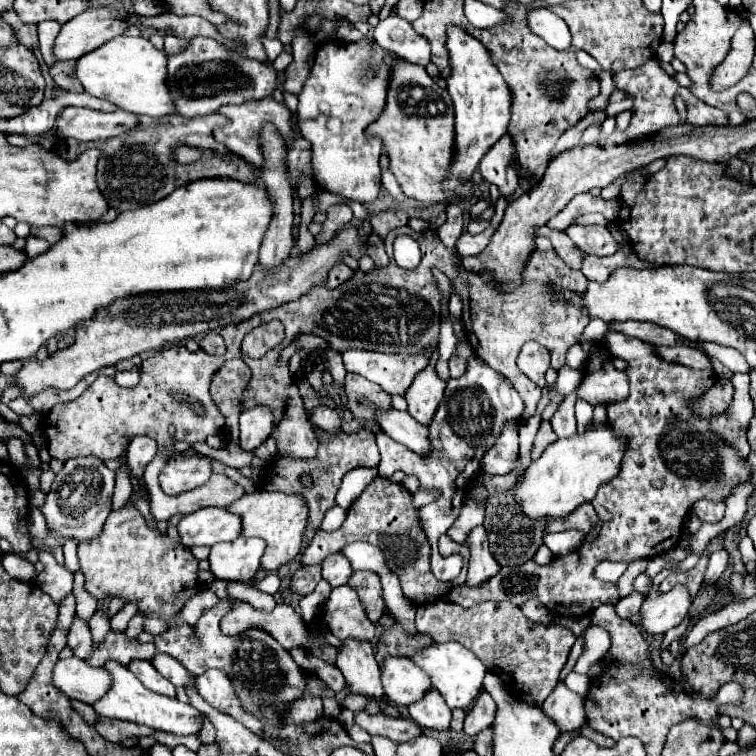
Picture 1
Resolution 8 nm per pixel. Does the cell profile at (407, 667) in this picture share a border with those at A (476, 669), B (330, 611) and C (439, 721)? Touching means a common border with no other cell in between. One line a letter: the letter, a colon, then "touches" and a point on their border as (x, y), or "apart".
A: touches (422, 671)
B: apart
C: touches (419, 699)

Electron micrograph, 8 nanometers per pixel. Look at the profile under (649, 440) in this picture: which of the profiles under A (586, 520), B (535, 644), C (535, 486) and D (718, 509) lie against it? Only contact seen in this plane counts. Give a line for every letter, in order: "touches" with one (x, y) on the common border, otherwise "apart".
A: touches (596, 515)
B: touches (480, 602)
C: touches (622, 456)
D: touches (705, 498)

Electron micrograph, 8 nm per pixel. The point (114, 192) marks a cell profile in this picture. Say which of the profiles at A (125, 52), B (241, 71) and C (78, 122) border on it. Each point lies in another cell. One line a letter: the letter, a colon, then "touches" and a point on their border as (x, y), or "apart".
A: touches (159, 116)
B: touches (194, 116)
C: touches (97, 139)

